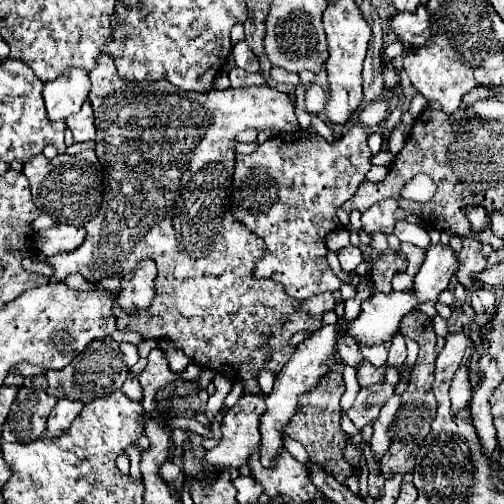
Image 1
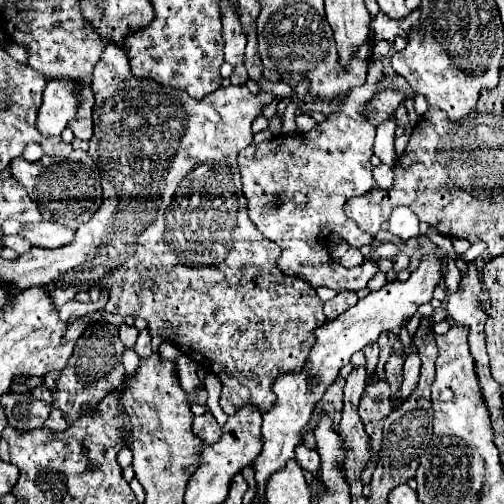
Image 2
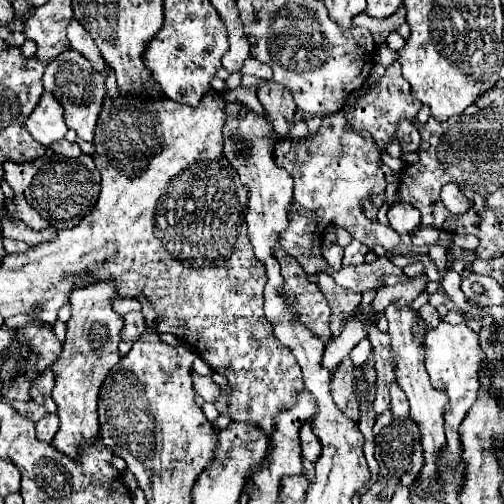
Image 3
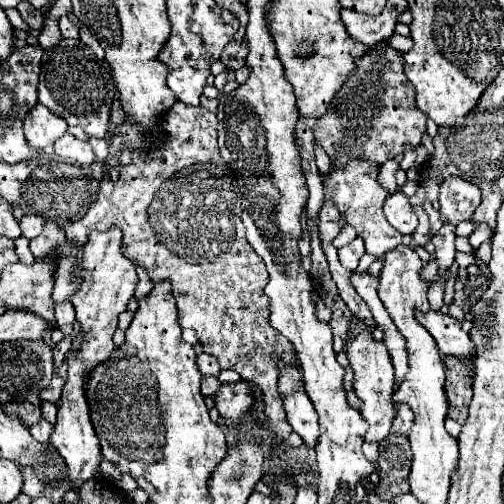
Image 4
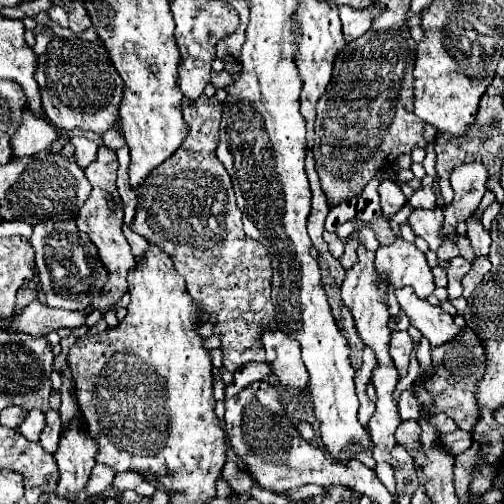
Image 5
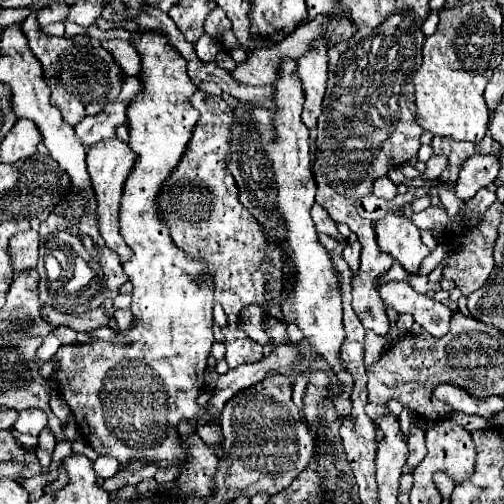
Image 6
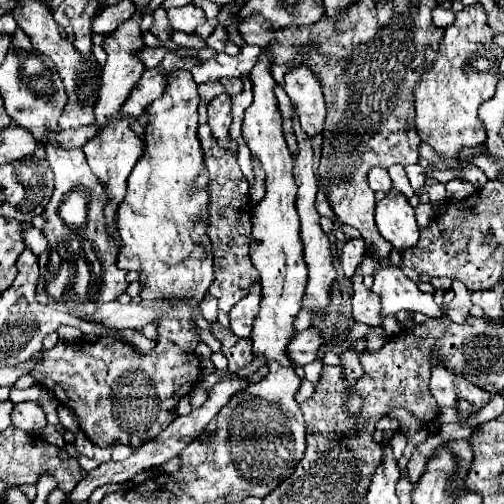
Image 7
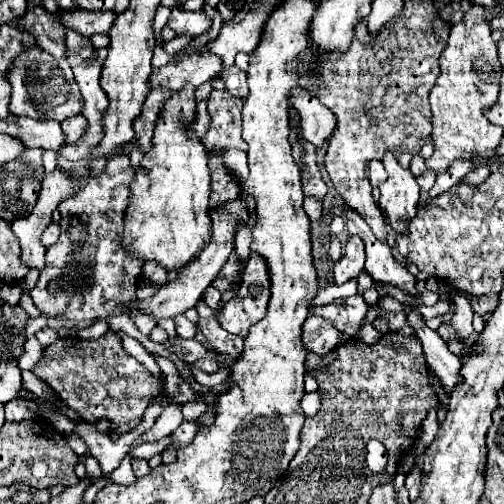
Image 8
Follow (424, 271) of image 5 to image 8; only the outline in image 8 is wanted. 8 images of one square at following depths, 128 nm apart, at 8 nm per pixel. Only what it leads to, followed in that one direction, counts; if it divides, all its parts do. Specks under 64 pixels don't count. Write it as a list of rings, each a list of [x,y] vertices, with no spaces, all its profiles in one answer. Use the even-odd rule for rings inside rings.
[[[386,152],[382,162],[386,166],[388,180],[378,186],[380,188],[378,206],[382,212],[386,212],[394,232],[406,232],[406,226],[402,220],[408,220],[416,214],[420,186],[416,184],[416,178],[412,176],[412,172],[398,164],[398,158],[394,156],[394,152]]]

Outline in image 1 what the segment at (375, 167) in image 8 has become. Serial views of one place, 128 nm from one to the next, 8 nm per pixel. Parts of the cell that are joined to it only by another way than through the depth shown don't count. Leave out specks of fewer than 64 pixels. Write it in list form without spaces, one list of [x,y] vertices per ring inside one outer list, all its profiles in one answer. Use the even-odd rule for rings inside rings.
[[[398,220],[394,224],[394,236],[400,242],[410,242],[410,244],[420,246],[420,248],[428,248],[428,244],[430,244],[430,236],[426,234],[426,230],[422,226],[410,224],[408,220]]]

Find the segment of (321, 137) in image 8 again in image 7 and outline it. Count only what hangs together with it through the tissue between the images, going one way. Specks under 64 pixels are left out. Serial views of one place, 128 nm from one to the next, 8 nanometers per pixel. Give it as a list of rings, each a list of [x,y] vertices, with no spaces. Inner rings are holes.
[[[294,68],[284,76],[284,80],[284,90],[298,112],[300,126],[310,138],[318,136],[326,120],[326,104],[320,82],[308,68]]]

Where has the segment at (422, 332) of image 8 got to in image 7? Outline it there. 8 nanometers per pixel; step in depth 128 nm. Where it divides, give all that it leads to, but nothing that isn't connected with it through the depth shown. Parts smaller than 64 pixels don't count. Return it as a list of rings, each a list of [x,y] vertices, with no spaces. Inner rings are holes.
[[[436,350],[430,352],[432,360],[432,378],[430,378],[430,392],[438,402],[438,408],[454,408],[460,398],[474,404],[474,410],[480,410],[488,400],[490,394],[482,392],[482,388],[476,388],[470,380],[456,372],[448,372],[448,366],[440,360],[440,354]]]

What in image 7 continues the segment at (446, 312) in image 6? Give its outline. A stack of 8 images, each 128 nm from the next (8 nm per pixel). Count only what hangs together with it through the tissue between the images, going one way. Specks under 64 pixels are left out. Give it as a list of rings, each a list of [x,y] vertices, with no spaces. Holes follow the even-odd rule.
[[[398,266],[378,268],[374,272],[372,290],[380,296],[382,316],[390,316],[400,310],[408,310],[412,314],[422,312],[430,318],[442,316],[442,308],[434,302],[434,296],[430,292],[422,292]]]

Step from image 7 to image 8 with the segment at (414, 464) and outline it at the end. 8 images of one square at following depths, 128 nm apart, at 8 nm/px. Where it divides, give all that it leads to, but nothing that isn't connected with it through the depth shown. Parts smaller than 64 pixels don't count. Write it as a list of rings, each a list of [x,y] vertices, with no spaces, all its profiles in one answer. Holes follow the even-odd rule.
[[[414,466],[406,476],[406,490],[410,492],[410,500],[416,500],[416,496],[420,496],[420,476],[422,472],[418,466]]]

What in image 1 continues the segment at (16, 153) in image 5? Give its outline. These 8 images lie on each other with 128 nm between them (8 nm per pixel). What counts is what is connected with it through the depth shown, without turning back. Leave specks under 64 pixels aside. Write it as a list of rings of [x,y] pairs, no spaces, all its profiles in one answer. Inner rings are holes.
[[[70,68],[56,80],[44,84],[44,102],[50,122],[66,120],[68,116],[80,112],[82,104],[88,100],[90,80],[88,72]]]

